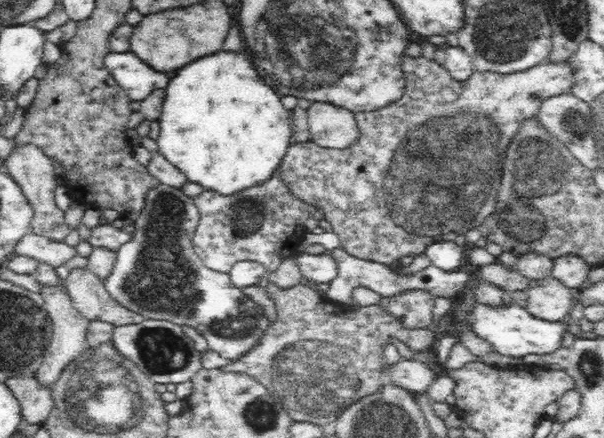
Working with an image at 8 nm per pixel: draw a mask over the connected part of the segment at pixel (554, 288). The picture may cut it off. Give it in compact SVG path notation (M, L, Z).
M549 278L535 288L527 289L527 313L545 321L567 320L567 315L574 307L576 290L564 287L561 282Z

